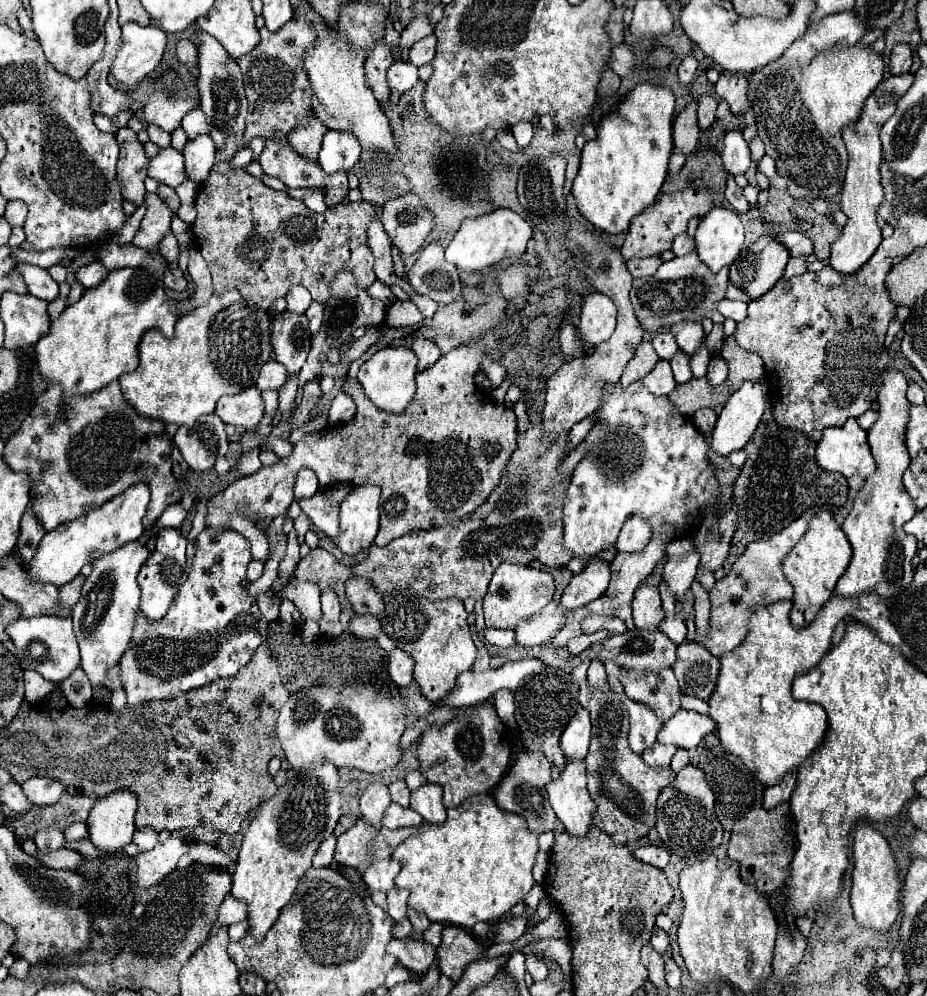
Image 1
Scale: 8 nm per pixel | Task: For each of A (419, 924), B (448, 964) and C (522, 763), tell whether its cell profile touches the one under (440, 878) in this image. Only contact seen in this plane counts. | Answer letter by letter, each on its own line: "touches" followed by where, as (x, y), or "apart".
A: touches (422, 912)
B: touches (458, 925)
C: touches (514, 814)

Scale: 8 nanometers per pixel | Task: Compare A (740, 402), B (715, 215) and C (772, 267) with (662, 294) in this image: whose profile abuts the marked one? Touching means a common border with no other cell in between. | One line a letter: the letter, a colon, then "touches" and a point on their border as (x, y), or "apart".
A: apart
B: touches (708, 265)
C: touches (728, 275)

